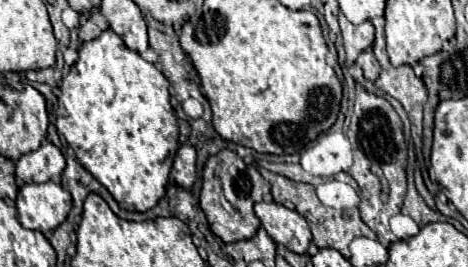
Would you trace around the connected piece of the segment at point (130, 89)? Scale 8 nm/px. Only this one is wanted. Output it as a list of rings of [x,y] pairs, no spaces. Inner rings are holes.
[[[107,28],[101,36],[79,48],[79,60],[71,66],[69,74],[63,76],[59,88],[59,108],[55,112],[59,134],[63,134],[67,144],[75,150],[75,158],[83,168],[87,168],[111,192],[117,204],[129,212],[145,212],[165,196],[165,184],[179,148],[179,128],[169,102],[169,86],[169,80],[155,64],[129,50],[123,40]]]

